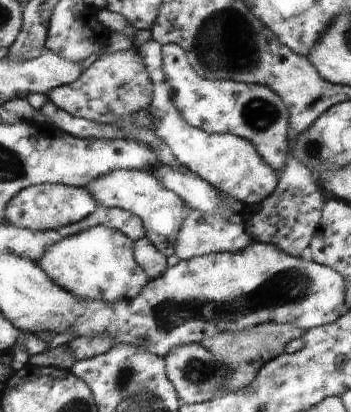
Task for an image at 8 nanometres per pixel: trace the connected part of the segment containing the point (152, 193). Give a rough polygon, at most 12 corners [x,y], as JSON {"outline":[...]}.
{"outline":[[115,170],[85,188],[97,206],[142,218],[176,254],[188,204],[150,170]]}

